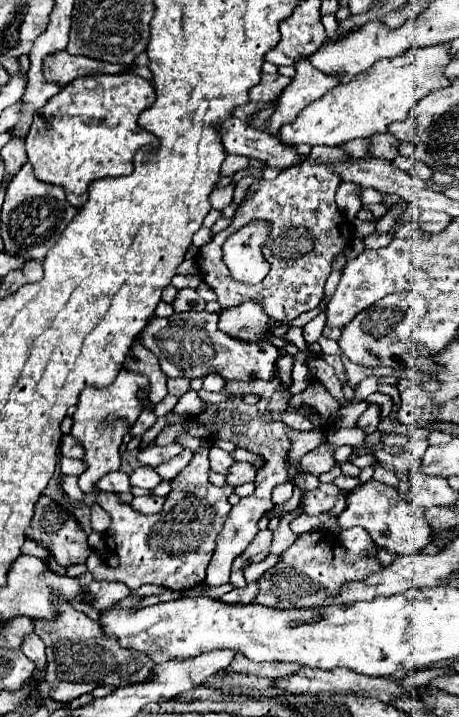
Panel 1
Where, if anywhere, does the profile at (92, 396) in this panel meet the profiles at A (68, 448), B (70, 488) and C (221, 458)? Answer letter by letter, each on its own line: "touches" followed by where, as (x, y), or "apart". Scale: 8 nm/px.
A: touches (79, 444)
B: touches (79, 486)
C: apart

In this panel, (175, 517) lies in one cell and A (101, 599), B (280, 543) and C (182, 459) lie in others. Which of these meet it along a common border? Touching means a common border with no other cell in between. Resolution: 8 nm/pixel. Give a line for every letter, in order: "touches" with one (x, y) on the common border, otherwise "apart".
A: touches (115, 580)
B: apart
C: touches (183, 468)

